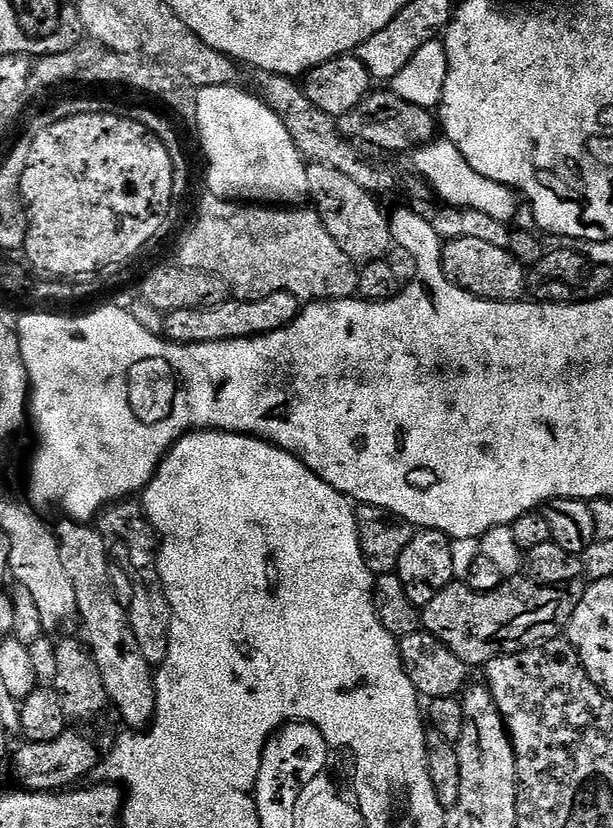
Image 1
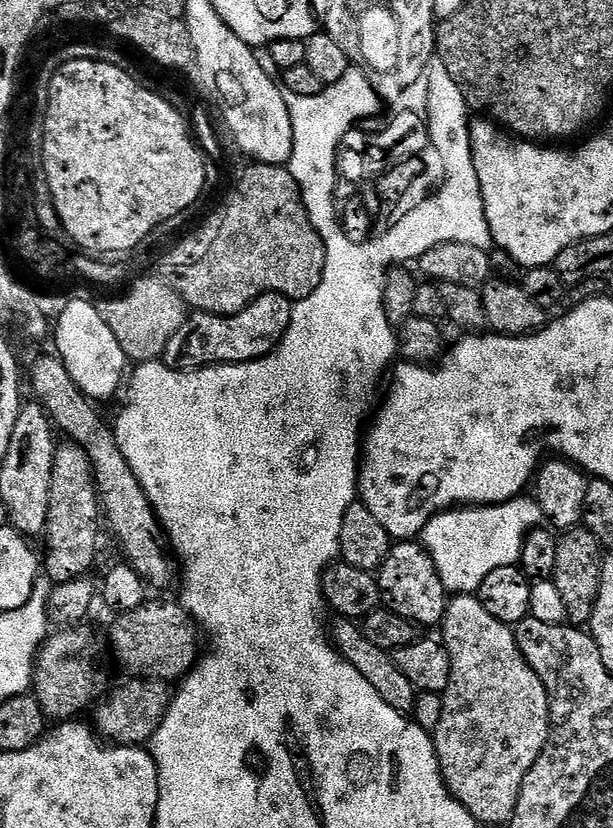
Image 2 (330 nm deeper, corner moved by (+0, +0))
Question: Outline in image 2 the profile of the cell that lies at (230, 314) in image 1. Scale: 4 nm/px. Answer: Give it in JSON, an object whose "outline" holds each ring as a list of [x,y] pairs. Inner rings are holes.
{"outline":[[[265,292],[253,304],[246,305],[232,316],[193,311],[174,338],[170,338],[162,357],[163,363],[176,372],[190,372],[217,364],[245,364],[268,356],[282,342],[292,321],[293,307],[293,301],[287,296]]]}

